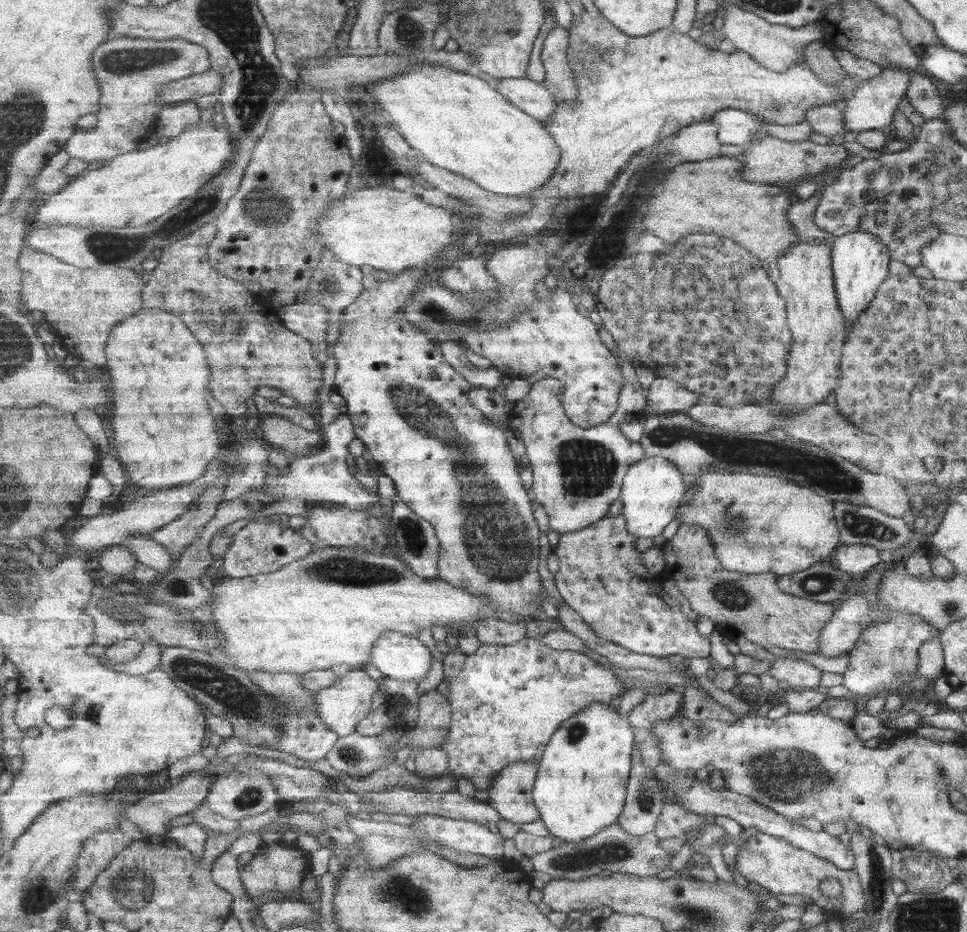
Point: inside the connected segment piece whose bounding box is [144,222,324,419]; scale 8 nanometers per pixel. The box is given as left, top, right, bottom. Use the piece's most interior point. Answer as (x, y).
(249, 346)

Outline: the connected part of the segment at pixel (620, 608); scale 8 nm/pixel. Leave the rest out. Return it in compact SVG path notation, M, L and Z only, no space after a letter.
M624 513L610 515L578 532L564 533L561 543L555 548L561 560L560 572L556 574L557 588L565 602L575 608L602 637L625 646L638 654L652 656L684 656L706 658L710 654L710 640L702 638L696 622L682 610L682 604L665 592L659 577L650 574L641 553L636 550L638 537L629 529L629 520Z

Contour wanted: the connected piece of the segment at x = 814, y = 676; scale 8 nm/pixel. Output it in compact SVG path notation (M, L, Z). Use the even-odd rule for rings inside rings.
M775 657L766 673L776 682L785 682L790 688L814 689L820 685L821 671L812 663L803 660Z

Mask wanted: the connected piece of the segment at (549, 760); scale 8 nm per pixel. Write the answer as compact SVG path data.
M594 703L590 707L586 708L586 711L581 711L578 716L570 719L570 722L566 722L558 732L554 735L552 742L548 745L544 759L541 761L539 775L537 778L537 786L534 791L534 800L538 805L538 808L542 813L542 820L547 825L547 828L551 832L554 838L559 842L582 842L584 843L587 839L597 836L600 832L605 831L606 828L619 823L622 817L622 813L626 810L627 799L629 796L629 782L633 772L634 754L636 752L636 745L639 739L637 731L632 727L630 721L624 720L617 710L606 705L606 703Z

